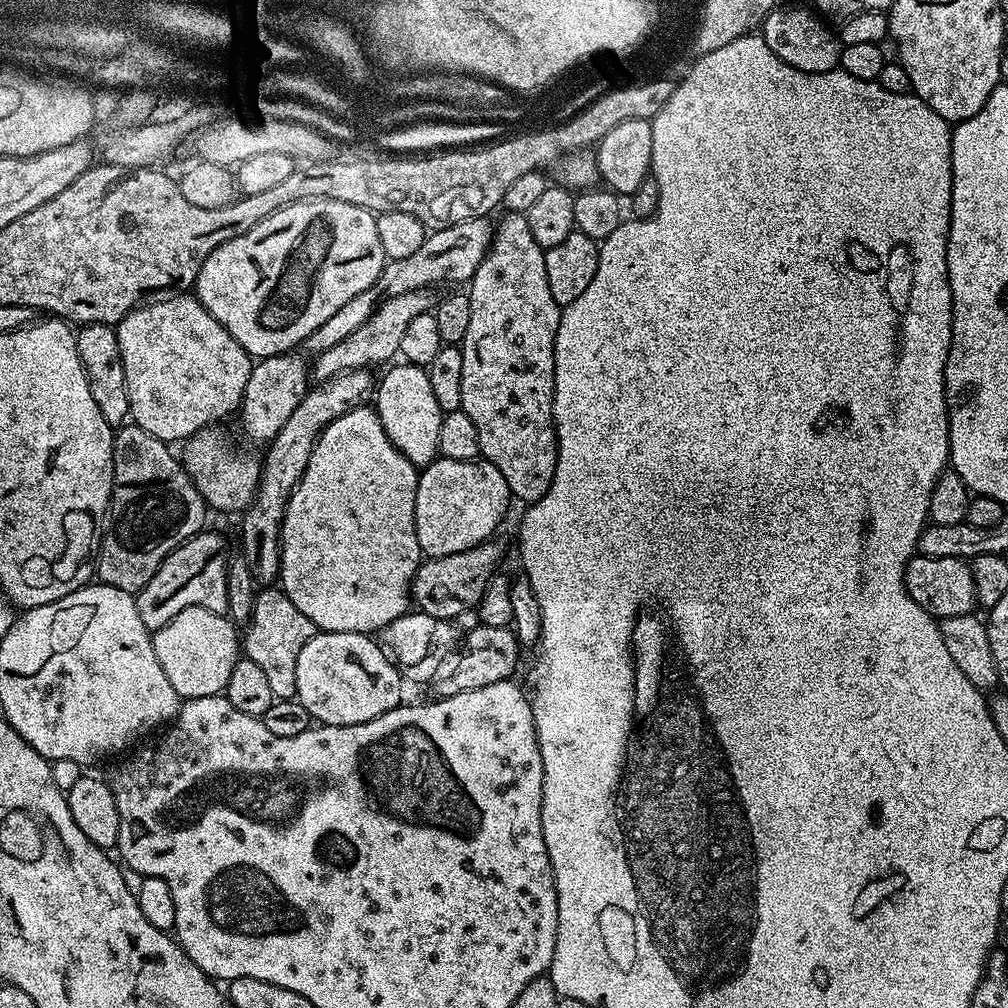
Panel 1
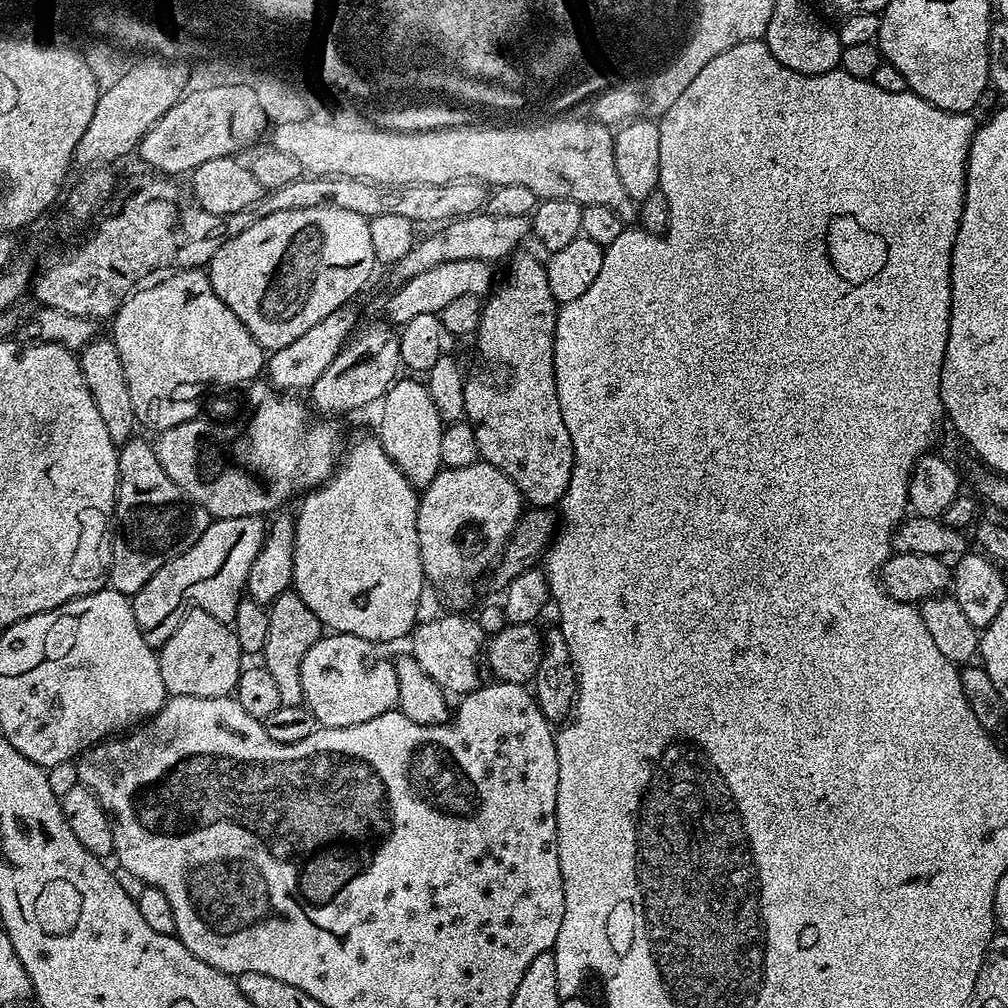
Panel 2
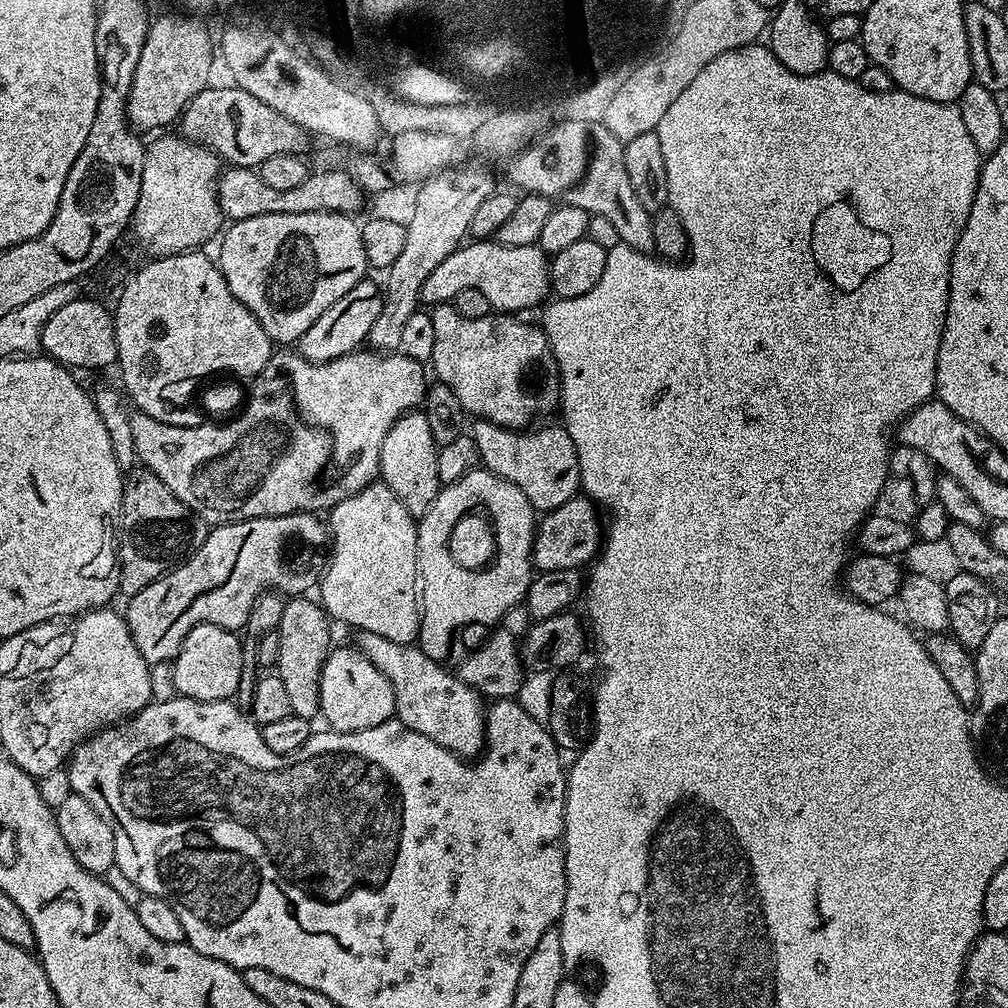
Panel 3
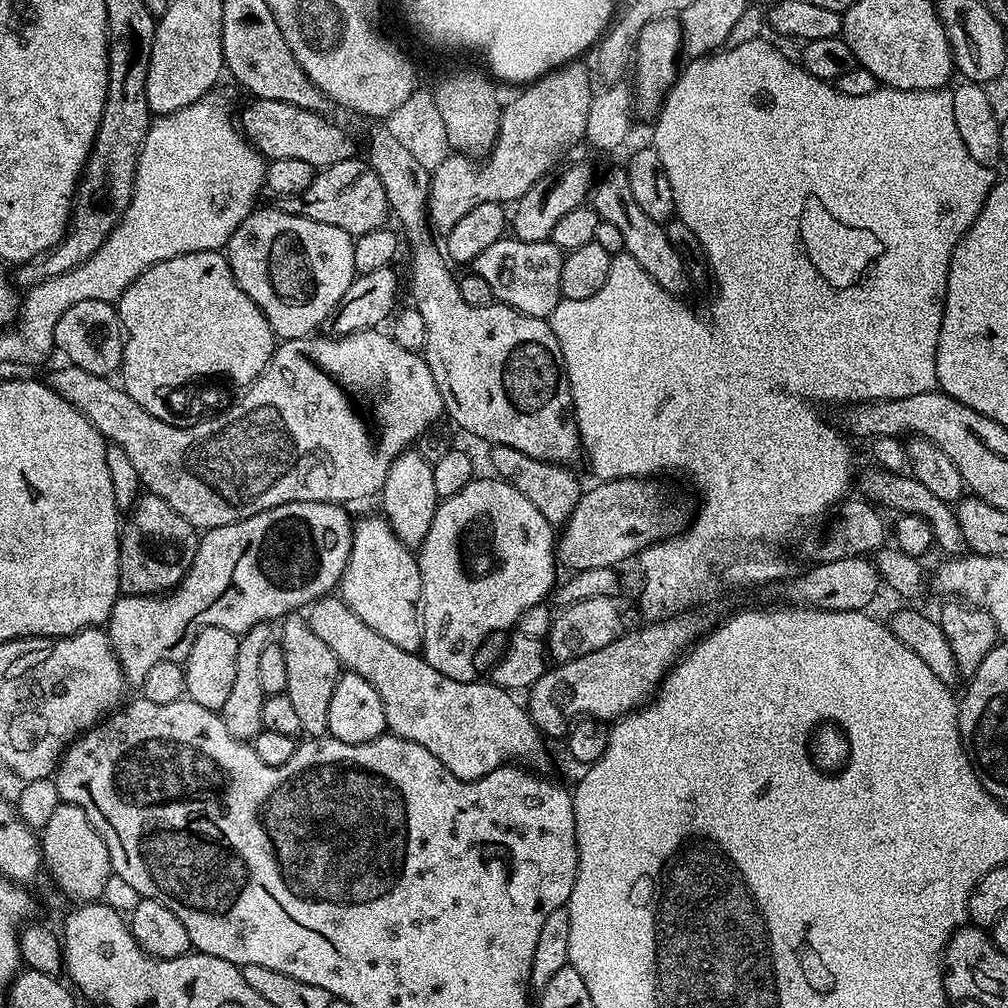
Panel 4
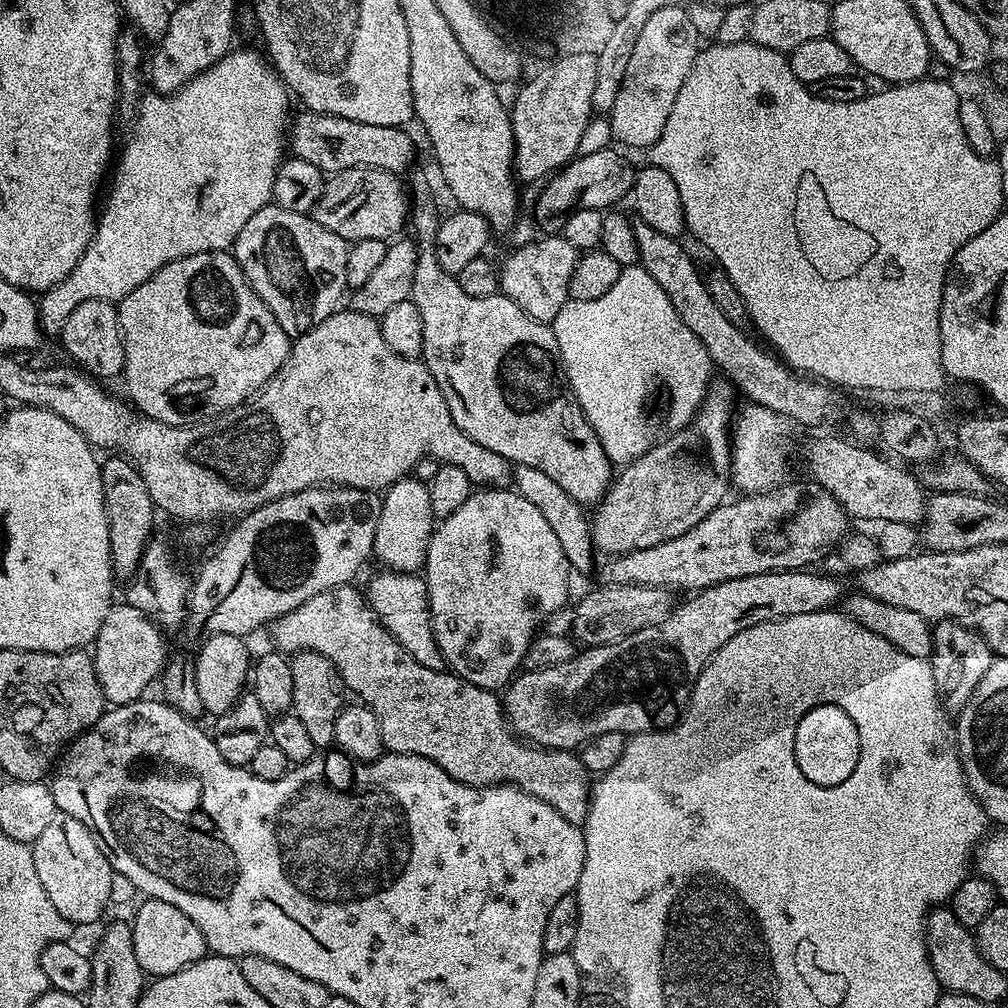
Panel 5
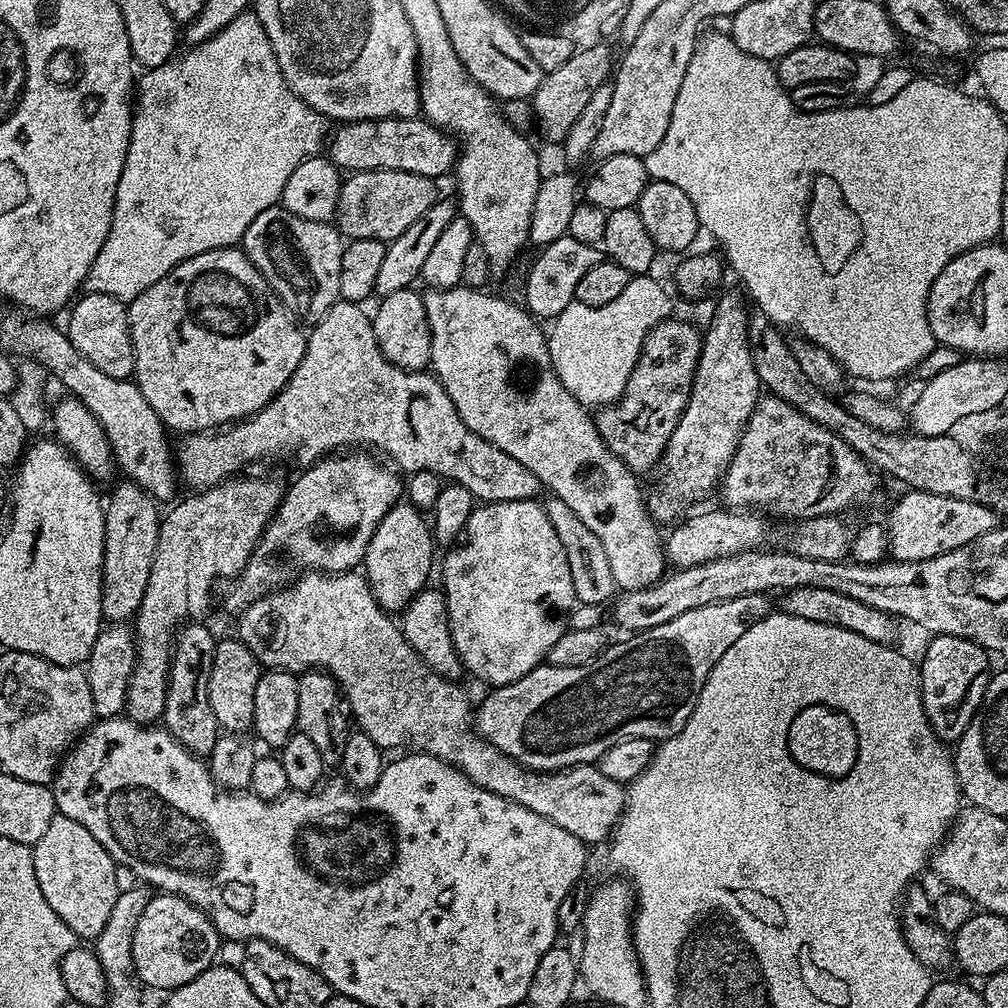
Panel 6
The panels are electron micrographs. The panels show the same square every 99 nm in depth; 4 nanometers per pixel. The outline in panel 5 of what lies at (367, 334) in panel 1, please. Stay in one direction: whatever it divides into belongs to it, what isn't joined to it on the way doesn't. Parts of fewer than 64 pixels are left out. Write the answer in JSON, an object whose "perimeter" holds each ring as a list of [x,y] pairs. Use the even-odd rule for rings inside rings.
{"perimeter":[[[562,234],[556,236],[544,236],[541,240],[532,240],[529,244],[524,244],[521,248],[516,248],[504,260],[504,265],[499,265],[500,292],[514,301],[530,318],[534,318],[543,324],[551,324],[553,318],[562,310],[562,306],[569,303],[568,291],[570,290],[570,278],[574,274],[574,266],[578,259],[578,249],[570,246]]]}

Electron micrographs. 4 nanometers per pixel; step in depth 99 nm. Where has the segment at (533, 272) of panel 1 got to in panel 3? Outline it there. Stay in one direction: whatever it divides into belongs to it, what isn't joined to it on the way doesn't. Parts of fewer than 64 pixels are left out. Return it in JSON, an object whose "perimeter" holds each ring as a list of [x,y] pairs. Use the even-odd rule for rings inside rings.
{"perimeter":[[[482,419],[473,424],[476,425],[473,428],[471,425],[470,435],[478,446],[480,464],[498,478],[506,478],[506,482],[518,486],[537,513],[552,512],[581,491],[578,450],[574,450],[574,442],[562,426],[517,430]]]}

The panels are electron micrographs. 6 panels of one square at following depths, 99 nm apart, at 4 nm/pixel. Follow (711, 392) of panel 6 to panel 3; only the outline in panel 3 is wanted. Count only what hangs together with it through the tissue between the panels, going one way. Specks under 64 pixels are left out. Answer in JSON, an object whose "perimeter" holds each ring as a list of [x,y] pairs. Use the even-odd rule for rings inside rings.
{"perimeter":[[[583,494],[572,496],[552,512],[543,513],[536,526],[532,543],[532,562],[540,572],[550,570],[577,570],[591,565],[602,547],[602,520],[596,517],[598,508]]]}

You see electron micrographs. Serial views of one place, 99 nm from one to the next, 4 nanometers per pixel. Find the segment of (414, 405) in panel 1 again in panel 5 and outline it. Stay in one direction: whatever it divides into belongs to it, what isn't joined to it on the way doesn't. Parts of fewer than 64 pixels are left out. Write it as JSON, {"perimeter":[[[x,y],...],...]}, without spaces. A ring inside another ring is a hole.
{"perimeter":[[[412,474],[402,477],[398,482],[394,482],[386,489],[380,501],[378,530],[374,534],[374,546],[372,547],[375,559],[380,559],[384,563],[381,565],[387,566],[393,572],[419,573],[426,562],[433,527],[434,517],[430,506],[428,485],[423,484]]]}

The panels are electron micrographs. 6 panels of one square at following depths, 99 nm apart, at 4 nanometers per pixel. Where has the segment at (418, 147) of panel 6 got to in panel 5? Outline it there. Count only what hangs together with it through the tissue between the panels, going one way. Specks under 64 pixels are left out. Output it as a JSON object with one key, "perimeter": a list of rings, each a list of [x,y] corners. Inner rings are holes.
{"perimeter":[[[300,110],[290,120],[290,152],[295,159],[310,162],[310,166],[318,166],[318,170],[325,174],[350,170],[351,167],[374,167],[404,174],[416,156],[416,144],[403,127],[370,126],[370,122]]]}

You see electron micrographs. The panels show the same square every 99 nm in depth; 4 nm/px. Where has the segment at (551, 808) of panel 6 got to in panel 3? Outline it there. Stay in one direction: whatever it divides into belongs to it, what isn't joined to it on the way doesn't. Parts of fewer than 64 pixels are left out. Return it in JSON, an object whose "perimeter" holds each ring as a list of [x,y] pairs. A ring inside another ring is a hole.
{"perimeter":[[[357,631],[355,647],[370,658],[396,691],[395,719],[403,722],[405,728],[418,734],[426,734],[430,742],[438,742],[461,758],[476,758],[486,747],[486,719],[480,693],[461,680],[455,671],[447,672],[445,665],[431,658],[418,646],[405,646],[382,638],[382,634]]]}

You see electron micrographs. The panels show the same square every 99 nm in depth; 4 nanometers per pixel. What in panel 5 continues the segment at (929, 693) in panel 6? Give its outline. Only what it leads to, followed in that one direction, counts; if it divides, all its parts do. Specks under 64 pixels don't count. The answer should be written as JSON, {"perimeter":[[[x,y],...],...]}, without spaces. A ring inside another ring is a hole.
{"perimeter":[[[942,620],[933,627],[930,663],[934,674],[934,686],[938,690],[941,704],[949,713],[959,713],[960,709],[966,706],[978,682],[982,682],[982,674],[990,670],[993,659],[991,646],[973,628],[962,626],[956,620]]]}

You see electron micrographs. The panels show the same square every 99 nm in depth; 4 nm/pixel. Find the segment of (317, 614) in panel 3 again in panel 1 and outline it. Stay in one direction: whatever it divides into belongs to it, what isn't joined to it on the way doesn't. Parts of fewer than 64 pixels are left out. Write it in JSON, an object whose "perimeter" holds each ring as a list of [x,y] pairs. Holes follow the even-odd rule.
{"perimeter":[[[264,586],[257,591],[252,616],[242,632],[242,652],[265,672],[266,683],[270,685],[276,700],[296,699],[298,654],[302,654],[302,646],[306,646],[317,631],[314,622],[310,622],[310,618],[306,618],[306,614],[302,614],[294,602],[290,602],[283,588]]]}

